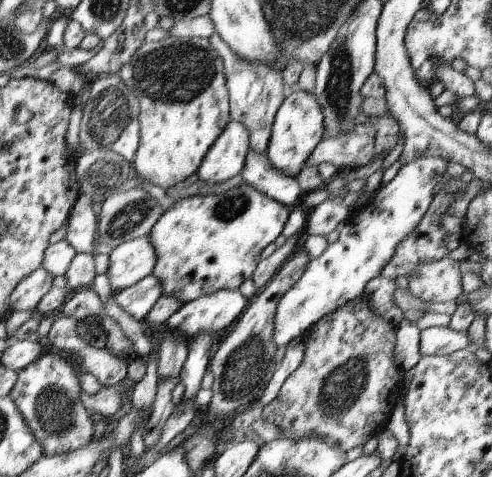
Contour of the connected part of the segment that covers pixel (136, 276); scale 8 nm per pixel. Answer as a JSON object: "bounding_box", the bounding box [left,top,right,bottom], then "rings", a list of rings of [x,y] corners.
{"bounding_box":[105,238,157,292],"rings":[[[149,238],[129,240],[113,248],[113,252],[109,252],[109,266],[105,270],[111,290],[121,292],[151,276],[155,260],[157,256],[149,244]]]}

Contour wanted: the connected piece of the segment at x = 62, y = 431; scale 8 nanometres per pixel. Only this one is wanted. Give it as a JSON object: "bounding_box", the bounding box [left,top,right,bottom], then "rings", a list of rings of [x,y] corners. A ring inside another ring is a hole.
{"bounding_box":[9,352,93,456],"rings":[[[45,352],[17,372],[17,380],[9,390],[9,398],[21,412],[33,438],[41,444],[43,456],[61,456],[85,448],[93,438],[93,420],[81,404],[81,384],[77,366],[71,358],[61,358],[55,352]]]}

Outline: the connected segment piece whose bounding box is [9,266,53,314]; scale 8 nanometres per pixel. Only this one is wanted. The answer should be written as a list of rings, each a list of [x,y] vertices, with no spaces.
[[[41,266],[29,276],[25,276],[9,294],[9,314],[13,314],[15,310],[33,312],[39,300],[43,298],[43,294],[51,290],[51,282],[53,276],[45,272]]]

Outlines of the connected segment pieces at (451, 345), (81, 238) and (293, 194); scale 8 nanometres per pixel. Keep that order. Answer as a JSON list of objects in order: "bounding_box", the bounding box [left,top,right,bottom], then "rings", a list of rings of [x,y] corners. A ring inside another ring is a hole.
[{"bounding_box":[419,328,471,356],"rings":[[[425,328],[419,334],[419,354],[421,356],[449,356],[457,350],[469,348],[471,340],[467,332],[455,332],[447,328]]]},{"bounding_box":[63,194,97,254],"rings":[[[79,194],[77,202],[71,208],[65,238],[63,238],[77,250],[77,254],[91,254],[93,246],[97,244],[97,240],[95,240],[97,220],[93,214],[95,214],[95,210],[93,210],[91,196]]]},{"bounding_box":[241,150,303,206],"rings":[[[249,150],[241,176],[243,176],[243,184],[253,186],[253,190],[273,198],[283,206],[291,206],[303,194],[295,178],[283,176],[281,172],[275,172],[271,168],[265,152],[257,154],[255,150]]]}]

